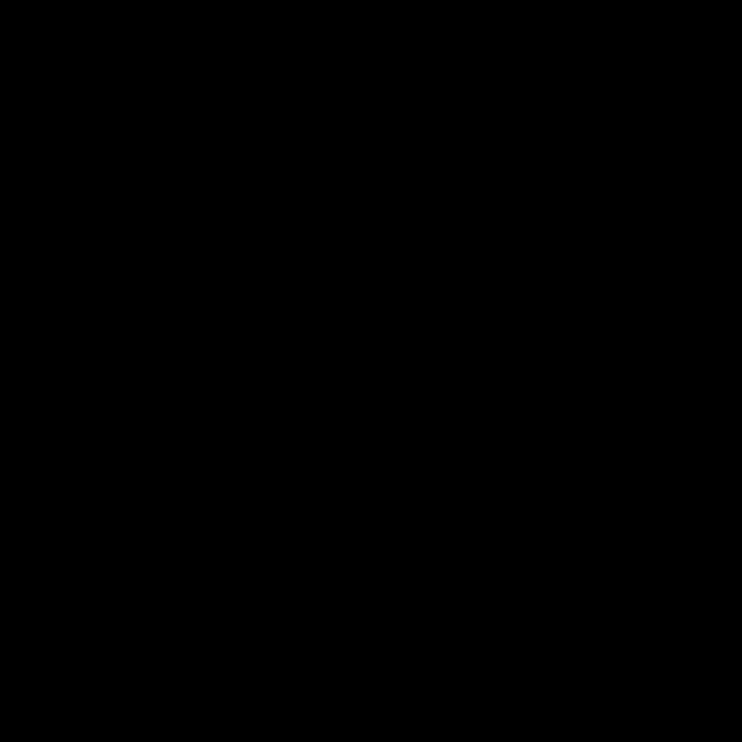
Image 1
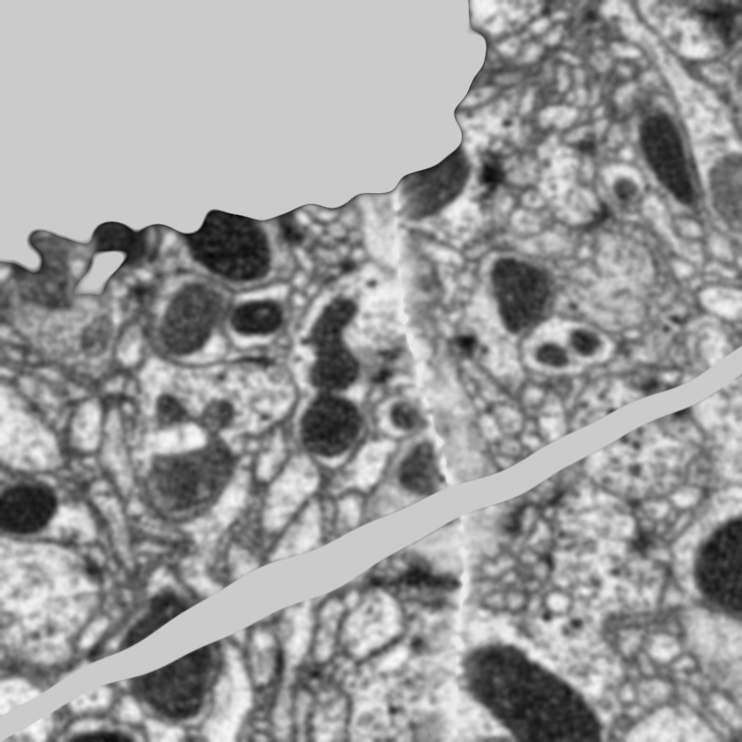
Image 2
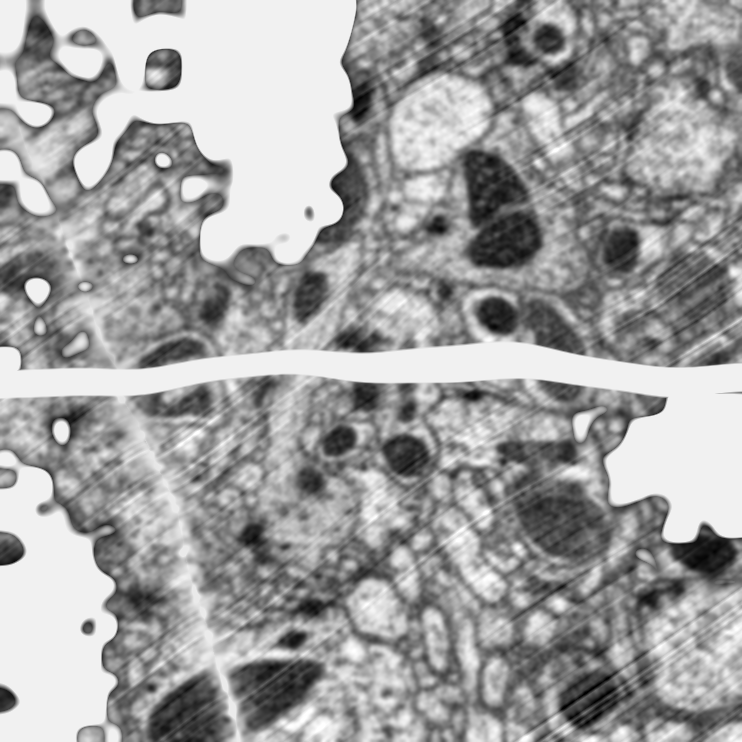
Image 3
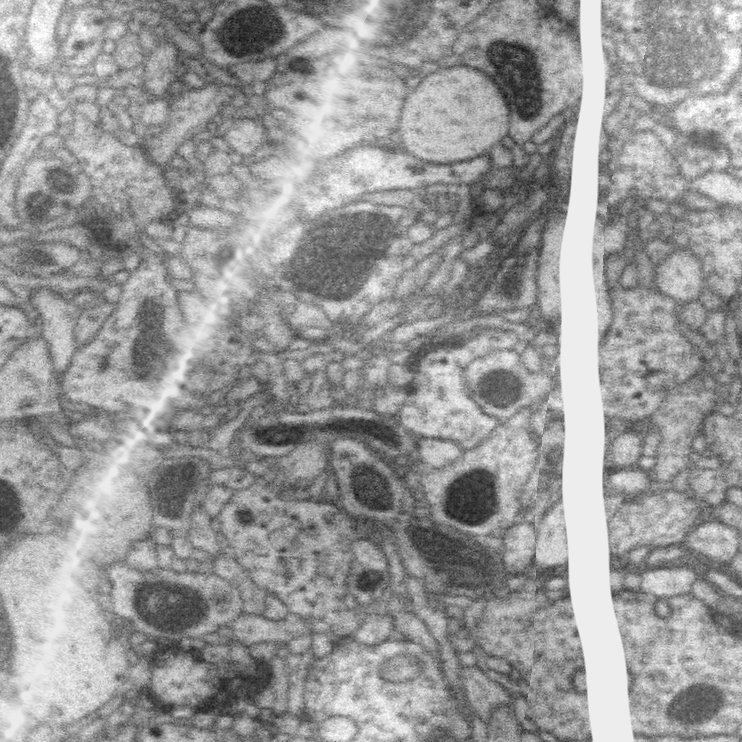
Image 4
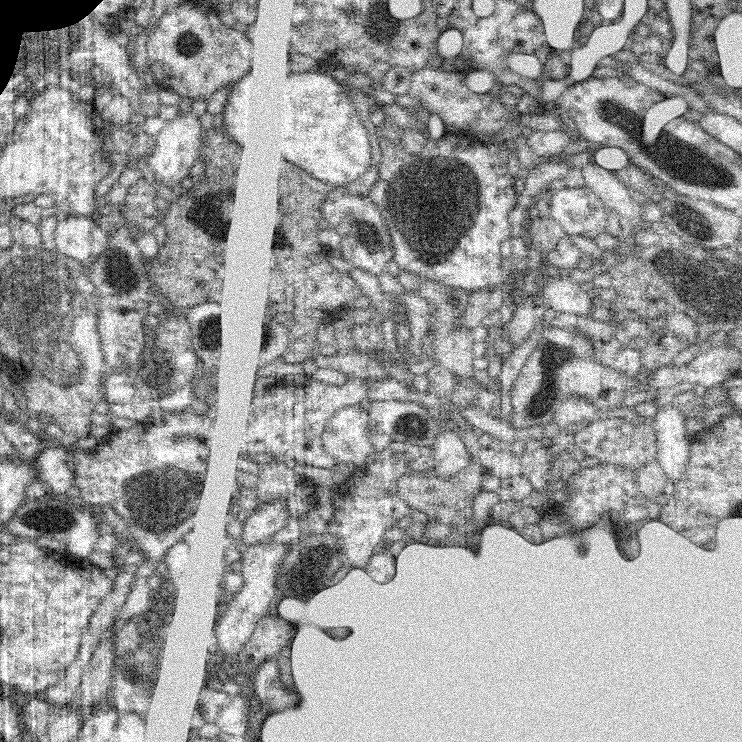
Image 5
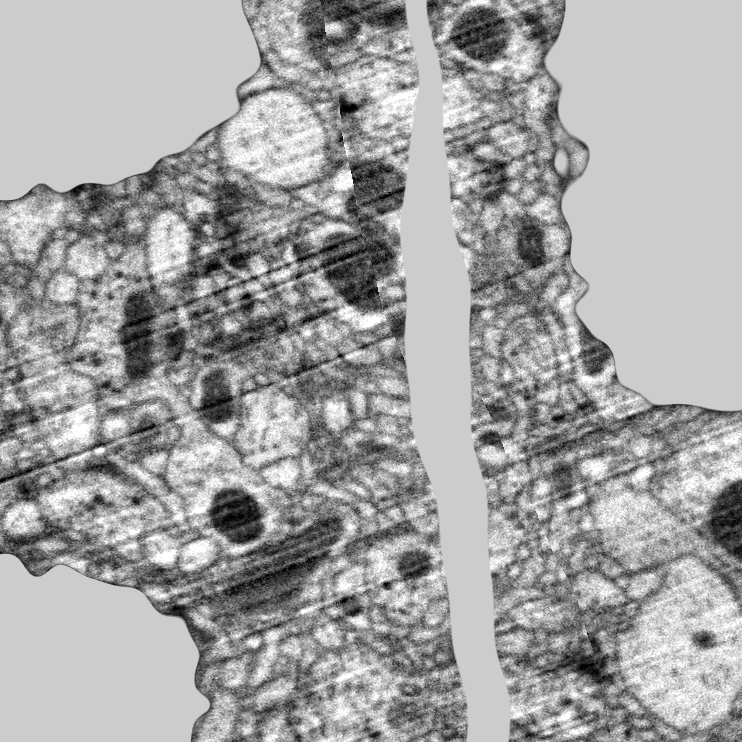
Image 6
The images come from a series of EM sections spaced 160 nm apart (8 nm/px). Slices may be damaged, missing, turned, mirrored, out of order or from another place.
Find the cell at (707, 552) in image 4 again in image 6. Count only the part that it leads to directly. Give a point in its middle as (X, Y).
(23, 520)

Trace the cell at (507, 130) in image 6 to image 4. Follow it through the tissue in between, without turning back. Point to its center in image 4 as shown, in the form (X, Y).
(243, 138)

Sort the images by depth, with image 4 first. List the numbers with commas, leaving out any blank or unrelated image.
4, 6, 5, 3, 2

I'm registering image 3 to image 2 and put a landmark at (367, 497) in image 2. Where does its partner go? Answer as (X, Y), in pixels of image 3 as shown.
(369, 519)

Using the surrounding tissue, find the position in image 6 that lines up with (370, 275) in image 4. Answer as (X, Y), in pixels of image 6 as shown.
(340, 299)

